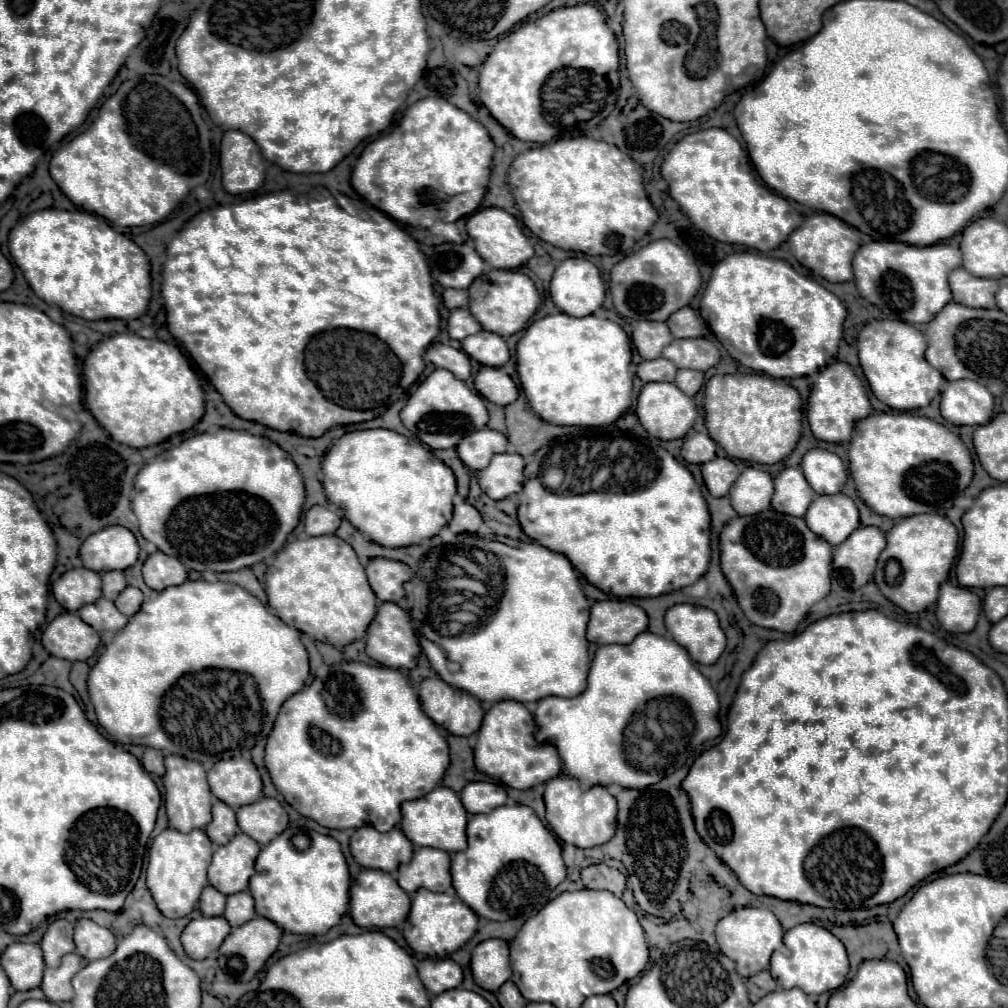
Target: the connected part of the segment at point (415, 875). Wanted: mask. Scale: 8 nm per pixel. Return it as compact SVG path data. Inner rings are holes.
M415 848L409 864L399 866L399 886L413 894L419 888L431 892L447 892L451 888L449 874L449 854L437 848Z

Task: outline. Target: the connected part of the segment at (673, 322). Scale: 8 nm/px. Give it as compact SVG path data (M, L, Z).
M689 306L675 312L667 320L667 326L671 328L671 334L675 338L699 338L701 336L701 318Z

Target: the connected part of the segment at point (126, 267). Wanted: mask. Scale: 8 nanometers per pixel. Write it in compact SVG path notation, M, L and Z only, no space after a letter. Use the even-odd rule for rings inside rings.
M39 210L25 216L9 232L9 254L21 268L35 296L47 304L59 306L63 312L85 318L85 320L135 320L145 314L151 298L151 276L149 260L145 252L127 236L115 232L103 218L89 212L67 212L67 210Z

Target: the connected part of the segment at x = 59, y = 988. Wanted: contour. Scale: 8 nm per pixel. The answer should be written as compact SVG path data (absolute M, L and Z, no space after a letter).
M77 952L63 956L57 968L45 968L41 990L51 1002L67 1002L73 998L71 978L83 968L83 958Z

